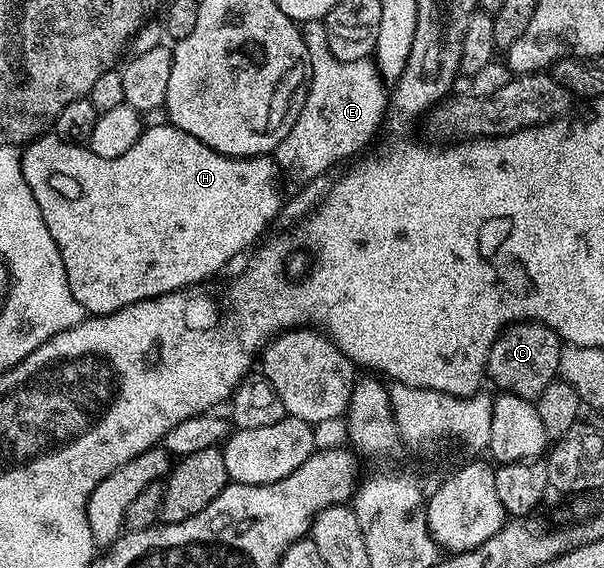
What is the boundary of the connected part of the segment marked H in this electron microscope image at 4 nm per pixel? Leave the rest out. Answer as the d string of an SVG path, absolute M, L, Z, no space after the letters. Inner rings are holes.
M163 124L159 130L147 129L124 156L118 156L116 159L104 159L104 157L94 154L85 145L59 138L53 132L47 132L40 135L39 138L35 138L21 151L21 155L24 180L32 188L32 194L36 196L36 204L44 216L44 224L48 224L48 232L52 232L52 240L56 240L56 244L60 248L60 256L64 260L64 272L68 276L72 296L82 305L83 311L90 316L114 314L120 308L143 302L149 298L159 298L177 290L197 287L205 278L220 273L237 254L244 253L250 245L253 247L259 241L257 238L265 232L266 225L273 218L275 221L279 217L284 205L284 193L282 194L281 188L278 187L280 171L278 163L274 161L273 157L233 158L224 156L220 152L208 148L208 144L196 140L196 136L178 130L169 124Z

